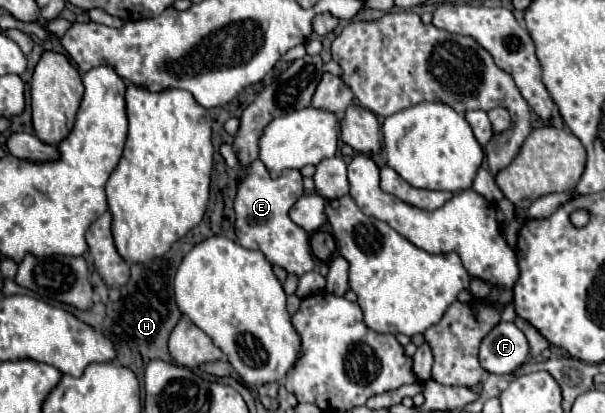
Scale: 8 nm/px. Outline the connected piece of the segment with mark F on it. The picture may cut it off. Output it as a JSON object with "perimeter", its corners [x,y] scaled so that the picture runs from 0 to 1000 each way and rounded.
{"perimeter":[[[826,780],[797,823],[790,872],[810,906],[843,906],[876,857],[866,804],[850,780]]]}

